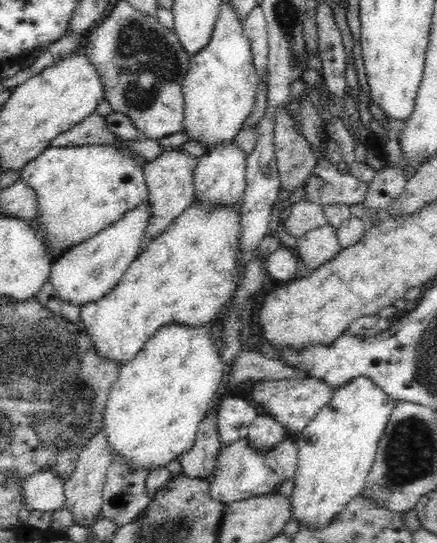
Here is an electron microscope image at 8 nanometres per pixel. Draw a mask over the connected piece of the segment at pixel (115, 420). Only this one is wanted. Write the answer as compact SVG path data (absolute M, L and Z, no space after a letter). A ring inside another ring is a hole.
M171 322L156 329L135 359L119 367L118 378L109 391L103 414L103 426L113 455L119 453L131 466L145 466L152 471L159 465L186 453L195 444L199 423L208 414L213 401L224 394L227 367L213 336L213 324L191 326Z

